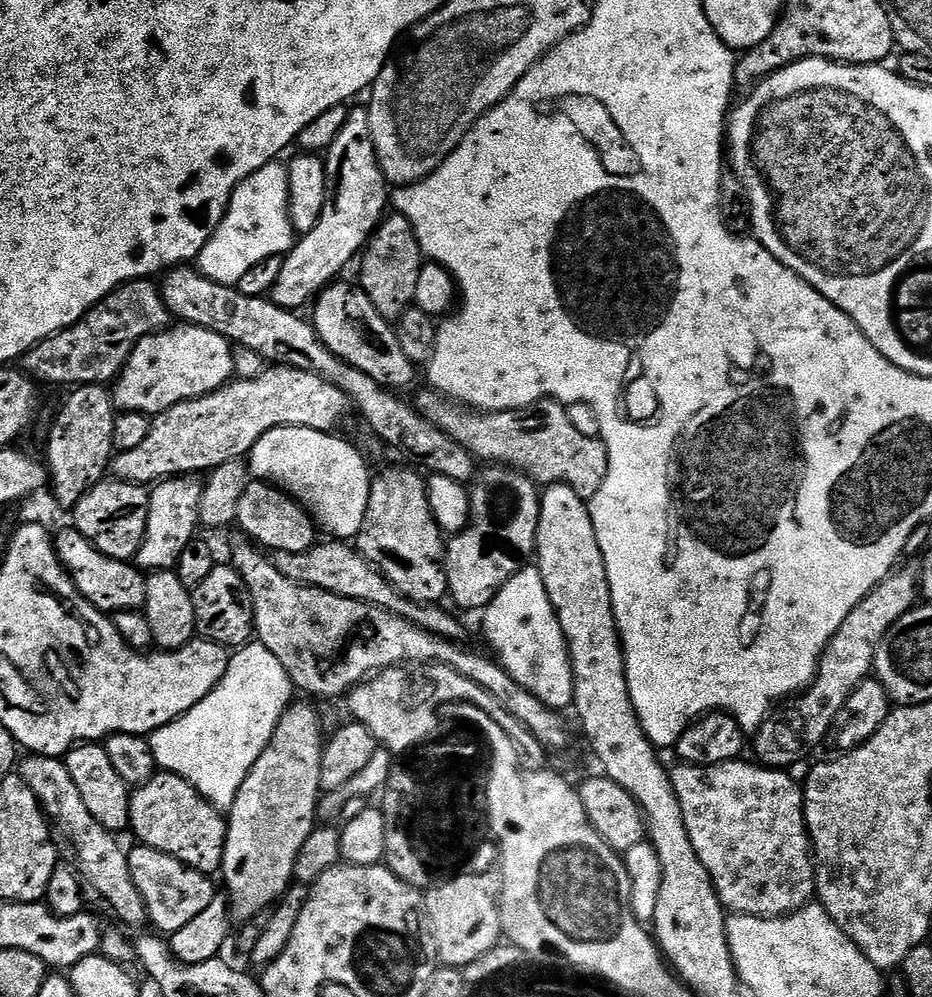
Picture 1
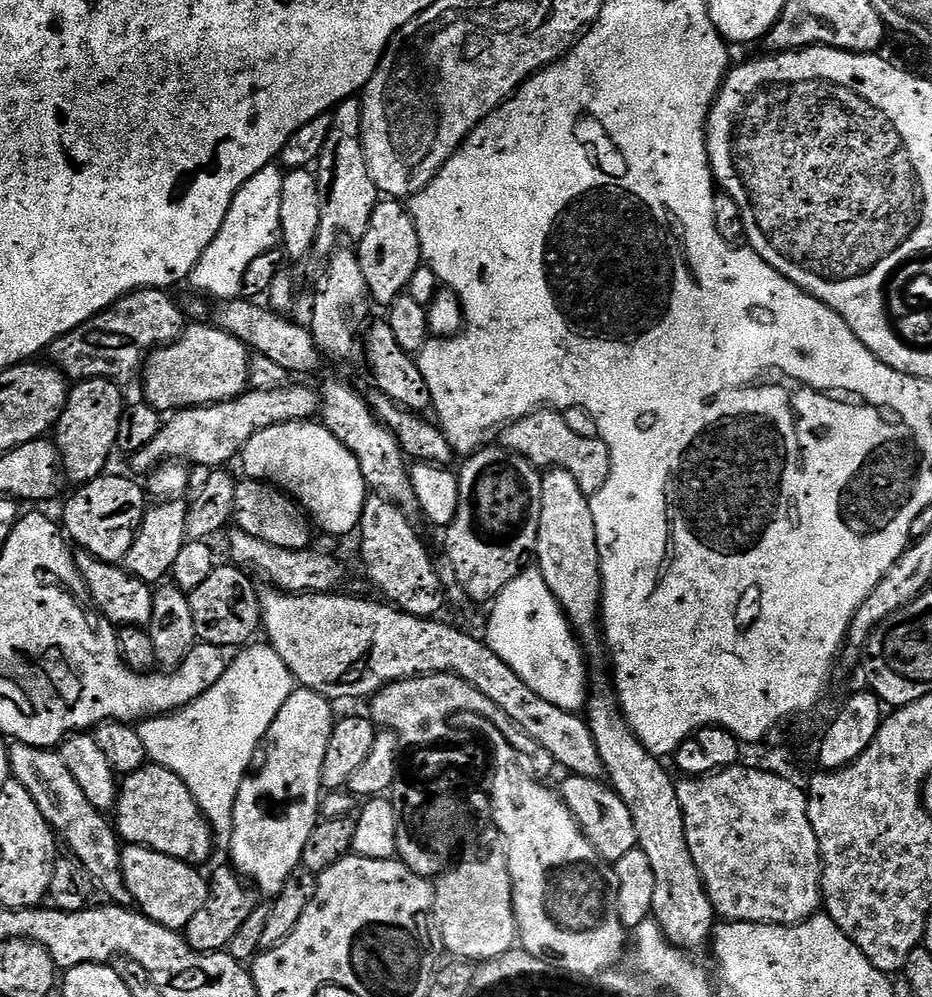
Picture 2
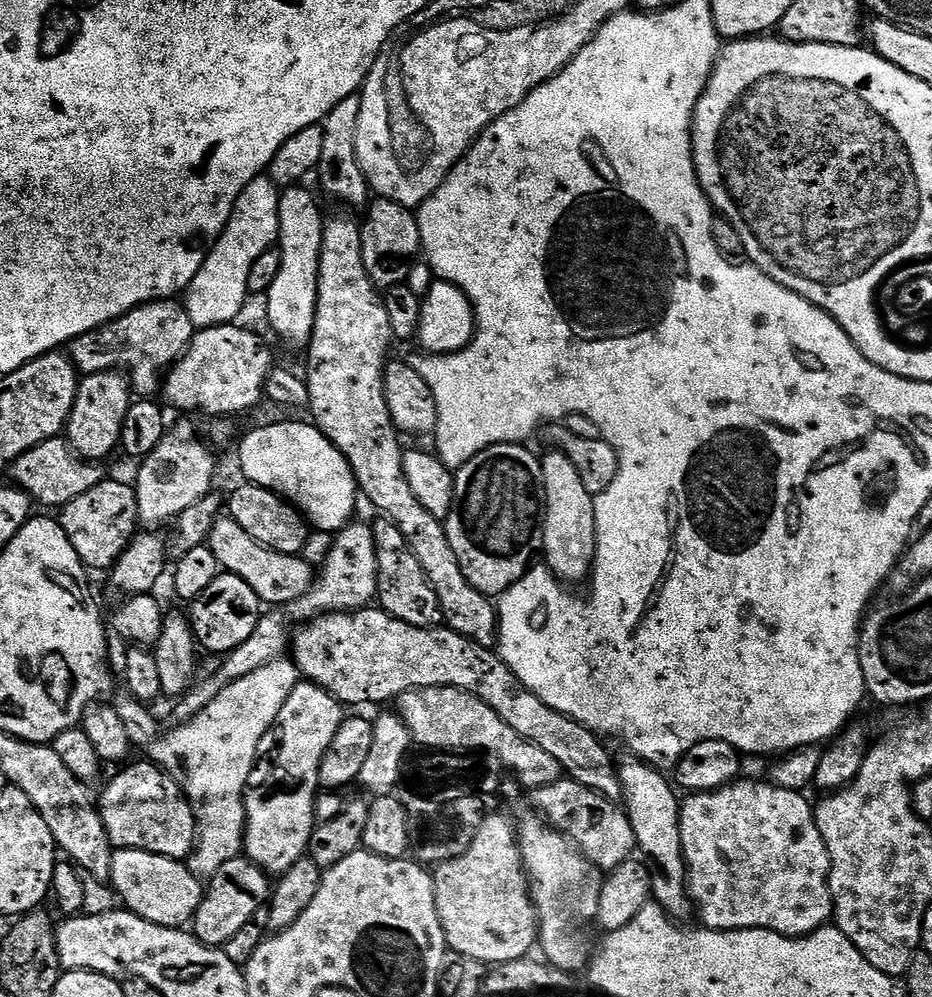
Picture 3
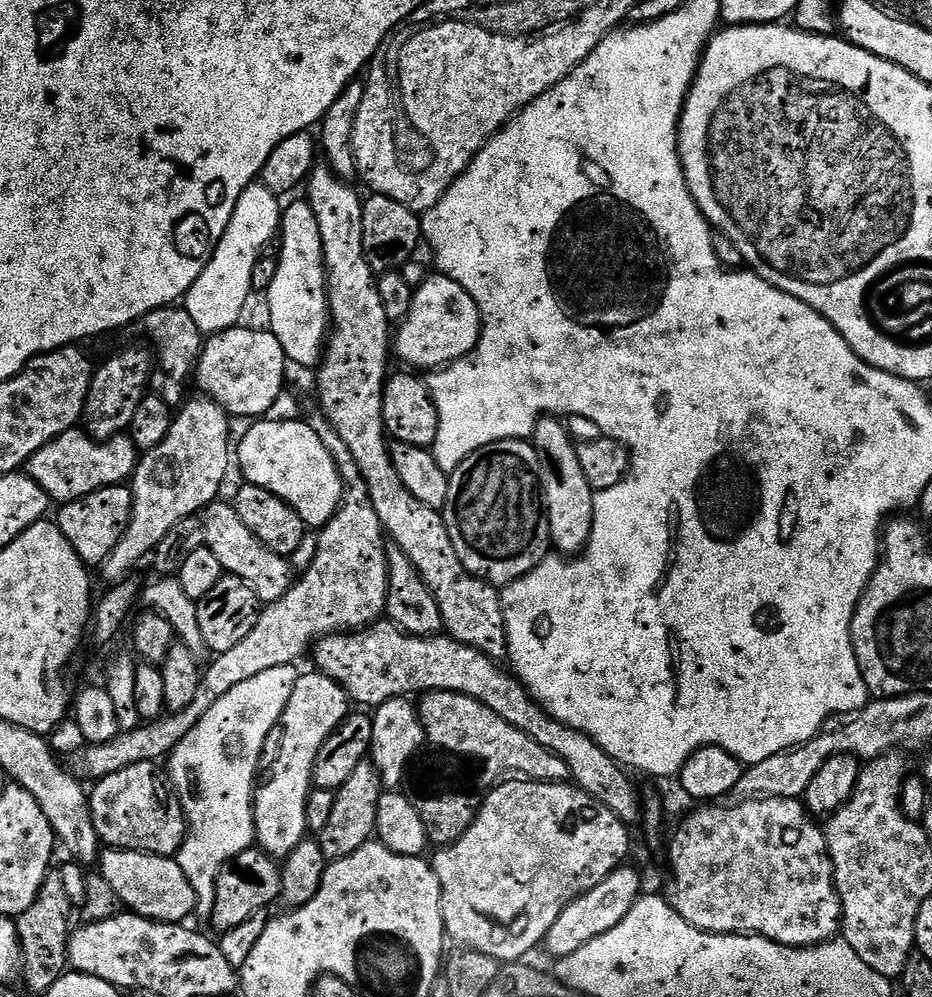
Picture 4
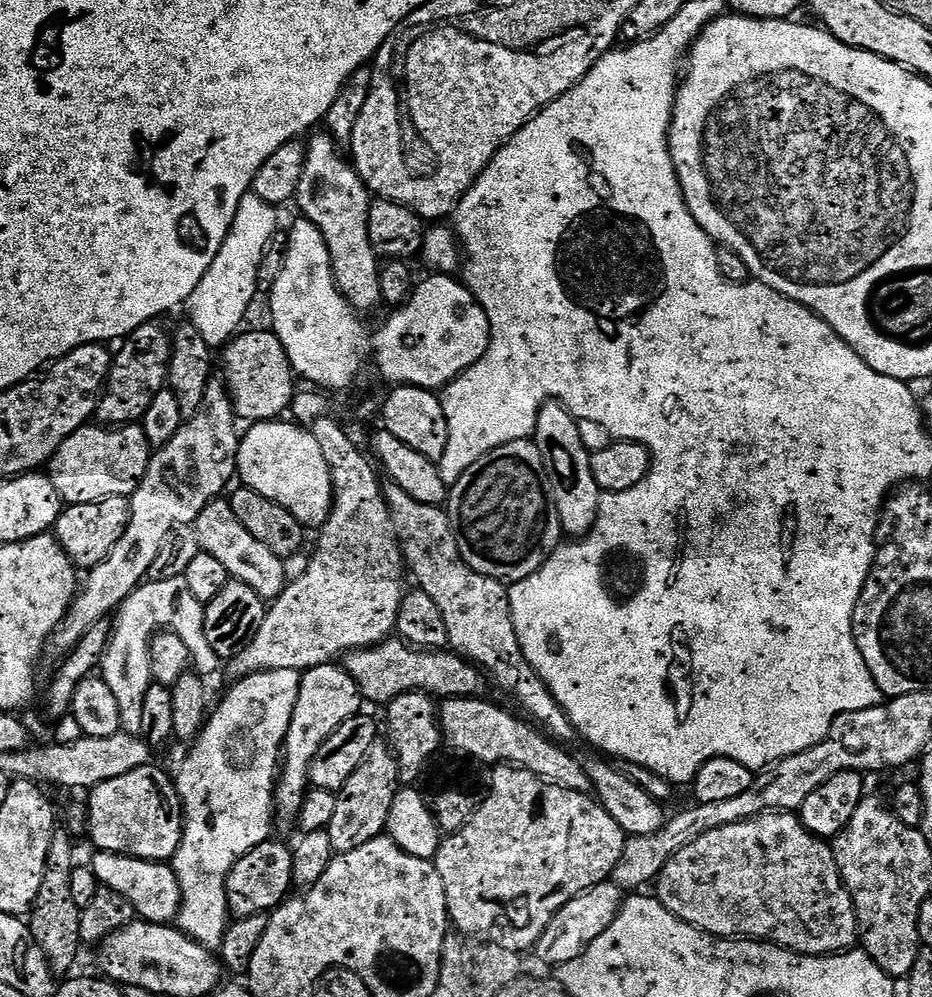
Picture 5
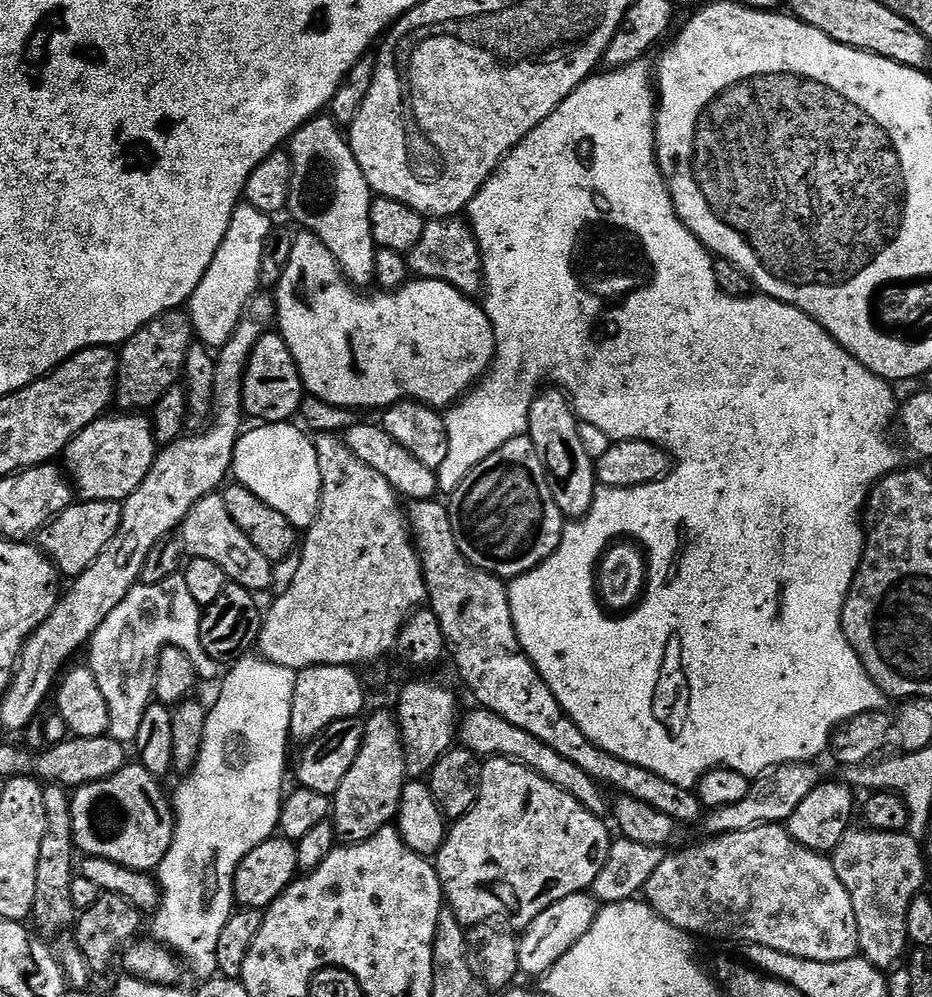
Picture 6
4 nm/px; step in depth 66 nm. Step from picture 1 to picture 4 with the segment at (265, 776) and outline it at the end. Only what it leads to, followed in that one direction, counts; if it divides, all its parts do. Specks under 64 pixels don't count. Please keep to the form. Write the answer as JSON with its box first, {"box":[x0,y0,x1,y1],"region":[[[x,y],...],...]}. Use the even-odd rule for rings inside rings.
{"box":[252,670,350,858],"region":[[[311,670],[304,672],[298,678],[294,686],[294,694],[290,694],[290,702],[286,702],[286,710],[282,714],[278,725],[278,737],[280,736],[280,753],[276,756],[276,761],[272,764],[272,777],[268,781],[261,783],[254,793],[252,809],[254,810],[254,822],[256,823],[256,844],[263,848],[269,856],[283,858],[294,850],[309,835],[306,826],[306,802],[308,795],[313,790],[312,771],[314,762],[318,758],[318,750],[334,734],[345,718],[350,714],[350,701],[346,690],[334,678],[330,678],[324,672]]]}

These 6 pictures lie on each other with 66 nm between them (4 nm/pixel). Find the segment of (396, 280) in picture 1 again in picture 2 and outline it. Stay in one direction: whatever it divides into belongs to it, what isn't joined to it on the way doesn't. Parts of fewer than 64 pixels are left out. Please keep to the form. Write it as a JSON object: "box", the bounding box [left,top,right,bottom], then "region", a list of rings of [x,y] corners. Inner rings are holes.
{"box":[355,198,422,306],"region":[[[396,198],[381,199],[370,218],[370,226],[366,226],[366,234],[362,234],[355,249],[362,266],[362,274],[366,277],[369,297],[373,301],[376,299],[381,306],[392,304],[396,298],[405,295],[408,283],[422,266],[414,218],[411,211],[400,204],[403,203]]]}

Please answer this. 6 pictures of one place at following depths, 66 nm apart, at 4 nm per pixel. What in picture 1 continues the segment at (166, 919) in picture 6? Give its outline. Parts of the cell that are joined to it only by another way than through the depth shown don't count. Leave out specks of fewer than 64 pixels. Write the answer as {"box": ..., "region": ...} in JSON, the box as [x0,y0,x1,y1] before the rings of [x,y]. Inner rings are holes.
{"box":[150,642,294,810],"region":[[[249,642],[228,657],[226,674],[198,706],[152,733],[150,743],[157,769],[178,774],[221,810],[231,809],[246,774],[266,750],[282,714],[293,703],[294,685],[288,671],[259,642]]]}

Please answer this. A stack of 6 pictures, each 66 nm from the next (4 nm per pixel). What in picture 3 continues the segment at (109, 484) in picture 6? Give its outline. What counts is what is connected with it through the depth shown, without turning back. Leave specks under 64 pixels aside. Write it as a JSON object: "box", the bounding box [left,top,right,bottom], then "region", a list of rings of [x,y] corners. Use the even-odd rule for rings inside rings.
{"box":[10,435,106,510],"region":[[[63,435],[50,438],[22,454],[12,463],[10,469],[10,480],[20,491],[27,493],[32,497],[41,509],[59,510],[64,508],[78,494],[86,494],[86,490],[94,490],[106,478],[106,472],[103,472],[99,463],[91,460],[81,460],[80,455],[74,451],[71,444]]]}

